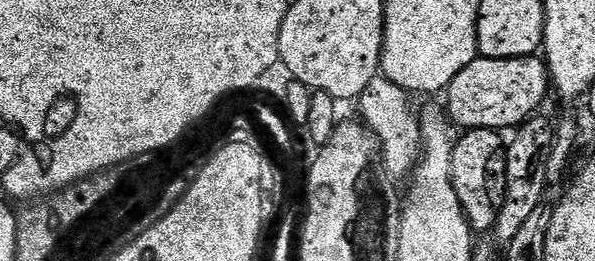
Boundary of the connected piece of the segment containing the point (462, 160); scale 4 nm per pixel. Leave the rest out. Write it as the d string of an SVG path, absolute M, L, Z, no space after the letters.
M474 128L467 129L464 133L461 133L461 138L457 137L455 139L454 148L453 148L453 157L450 160L450 180L453 182L453 190L456 192L457 200L461 204L461 208L464 210L466 214L466 218L470 223L471 229L475 232L482 232L478 234L486 234L489 233L495 224L498 221L500 210L503 208L503 202L506 200L506 175L505 175L505 149L506 142L505 139L502 140L501 136L503 136L497 129L491 128Z

